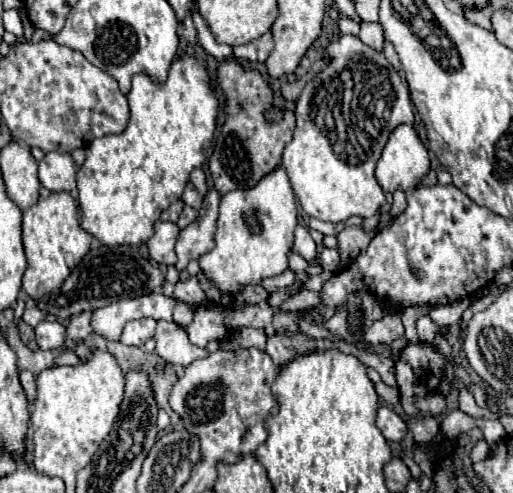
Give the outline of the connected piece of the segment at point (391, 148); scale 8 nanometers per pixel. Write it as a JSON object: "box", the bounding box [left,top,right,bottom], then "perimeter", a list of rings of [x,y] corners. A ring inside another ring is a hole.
{"box":[376,124,430,192],"perimeter":[[[400,124],[388,138],[382,156],[376,164],[376,180],[382,186],[384,192],[396,192],[396,190],[412,190],[430,170],[430,156],[420,140],[416,128],[412,124]]]}

